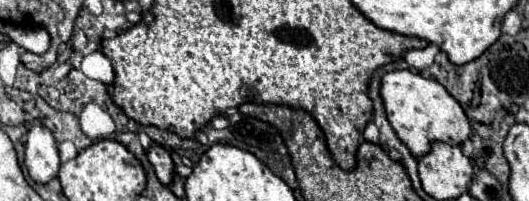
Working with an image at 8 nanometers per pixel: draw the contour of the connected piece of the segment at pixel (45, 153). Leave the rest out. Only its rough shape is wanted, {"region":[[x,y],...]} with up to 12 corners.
{"region":[[42,124],[26,136],[26,168],[38,184],[58,176],[58,144]]}

